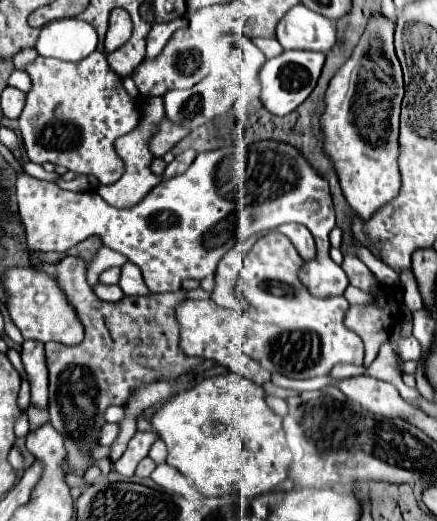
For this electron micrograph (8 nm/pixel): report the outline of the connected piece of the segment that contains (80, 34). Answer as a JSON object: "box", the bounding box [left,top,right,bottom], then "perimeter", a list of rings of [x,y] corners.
{"box":[35,18,97,60],"perimeter":[[[63,18],[47,22],[41,28],[35,50],[39,56],[51,56],[59,60],[81,60],[95,52],[97,32],[91,24],[79,18]]]}

